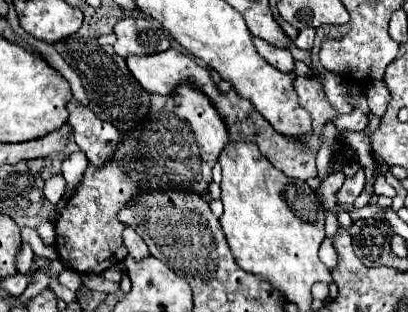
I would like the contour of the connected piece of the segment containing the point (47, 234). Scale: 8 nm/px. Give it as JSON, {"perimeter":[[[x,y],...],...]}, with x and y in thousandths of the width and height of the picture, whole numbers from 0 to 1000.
{"perimeter":[[[98,712],[88,731],[83,731],[88,744],[93,744],[93,756],[103,763],[103,776],[108,776],[108,788],[127,788],[132,782],[132,718],[127,712]]]}

